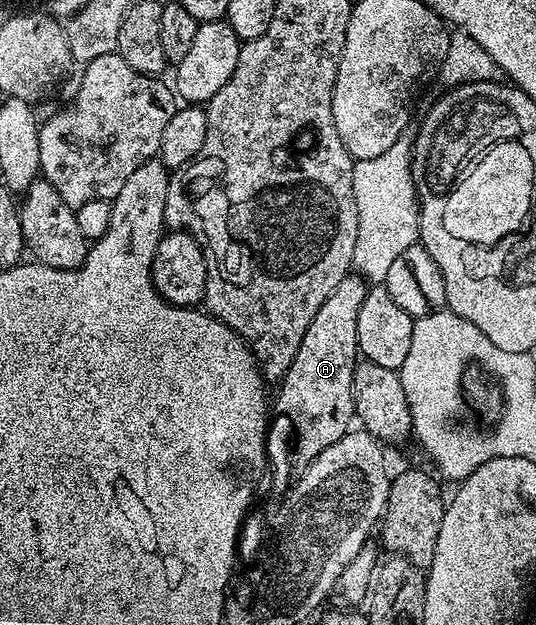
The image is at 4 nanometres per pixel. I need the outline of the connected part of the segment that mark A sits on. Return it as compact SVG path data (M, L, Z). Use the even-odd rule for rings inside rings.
M350 273L338 281L338 289L326 297L322 309L314 313L314 321L310 321L310 329L306 329L306 337L302 337L302 345L298 345L298 353L294 353L294 361L290 361L290 369L279 380L277 391L274 391L274 411L281 415L292 426L292 435L296 440L292 443L293 472L299 473L310 466L314 457L322 453L322 449L330 449L334 441L338 441L353 426L355 416L354 395L351 382L358 364L358 312L362 310L362 301L366 301L369 284L363 275Z

